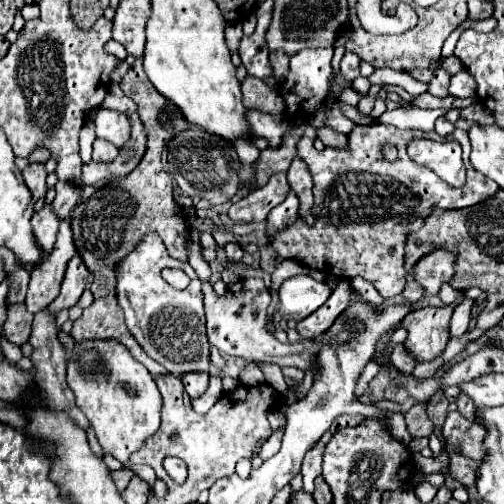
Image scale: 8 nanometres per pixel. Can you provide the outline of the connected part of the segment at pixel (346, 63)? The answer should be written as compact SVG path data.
M346 51L346 53L344 53L344 57L342 57L342 63L340 63L340 73L342 73L342 77L344 77L344 79L348 79L348 81L354 81L354 79L360 75L358 65L360 65L358 55L356 55L356 53Z

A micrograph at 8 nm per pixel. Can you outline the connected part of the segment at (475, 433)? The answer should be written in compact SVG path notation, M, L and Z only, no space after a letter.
M448 411L446 423L442 427L444 441L450 443L454 449L462 447L462 455L474 459L476 463L482 463L486 449L484 449L484 437L486 429L480 427L480 423L468 423L458 411Z

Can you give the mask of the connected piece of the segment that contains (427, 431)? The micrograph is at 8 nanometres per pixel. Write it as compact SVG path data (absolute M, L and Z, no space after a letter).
M416 403L404 417L406 417L408 431L412 433L412 437L428 437L428 435L432 435L432 421L426 415L422 403Z

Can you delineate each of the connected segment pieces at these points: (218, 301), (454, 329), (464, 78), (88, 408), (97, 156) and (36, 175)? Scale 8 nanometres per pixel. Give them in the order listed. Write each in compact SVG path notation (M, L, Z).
M242 279L240 291L226 291L226 295L216 295L212 283L202 283L204 291L204 307L206 307L206 335L208 341L224 355L236 355L246 361L264 361L274 363L278 367L298 367L300 371L316 371L318 369L318 355L322 349L322 339L302 339L296 343L280 343L268 329L266 329L266 311L270 305L270 291L262 279Z
M464 297L464 301L460 303L460 307L456 307L452 321L450 321L450 335L452 337L460 337L468 331L468 323L470 323L470 311L472 311L474 301Z
M466 69L458 71L456 75L452 75L450 95L452 97L460 97L460 99L476 97L476 81L474 81L474 77Z
M82 341L74 345L68 361L68 387L76 395L76 405L88 417L104 453L126 463L144 445L144 439L160 427L162 399L154 377L136 361L130 351L114 341Z
M100 137L94 141L94 153L92 153L94 161L98 161L98 163L110 163L110 161L116 159L116 155L118 155L118 147L112 145L110 141L100 139Z
M30 163L22 171L22 177L24 177L28 189L32 191L32 199L38 201L46 193L46 169L44 169L44 163Z

